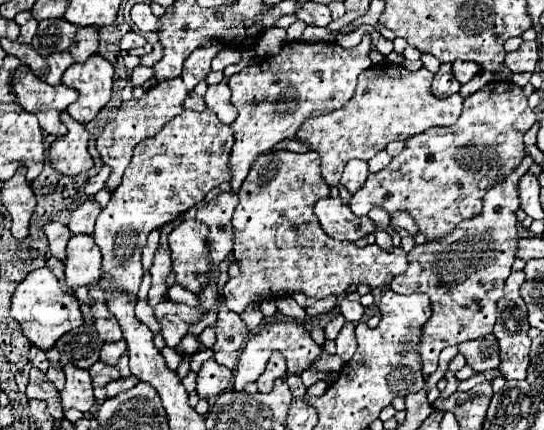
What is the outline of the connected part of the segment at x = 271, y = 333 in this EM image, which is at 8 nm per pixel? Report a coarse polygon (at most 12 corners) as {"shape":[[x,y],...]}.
{"shape":[[296,321],[268,323],[246,343],[234,389],[256,381],[270,351],[300,375],[322,347]]}

